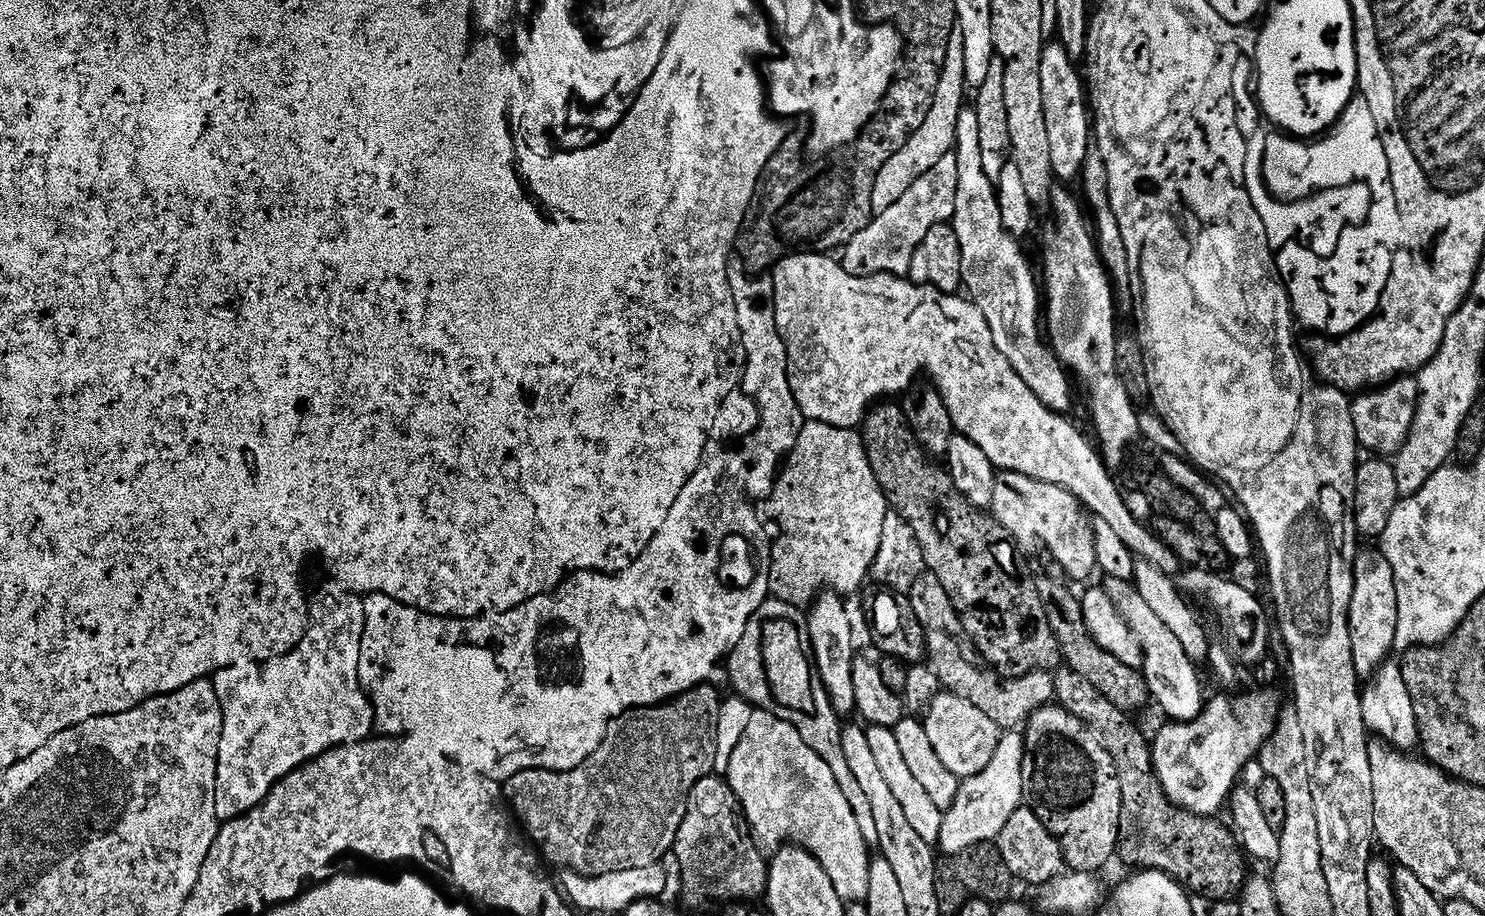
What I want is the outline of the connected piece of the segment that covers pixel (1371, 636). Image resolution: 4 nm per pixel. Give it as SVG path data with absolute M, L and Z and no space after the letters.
M1356 566L1353 567L1352 576L1355 578L1355 586L1351 594L1351 606L1348 607L1348 629L1351 634L1348 651L1352 655L1357 679L1366 680L1384 658L1391 655L1395 647L1398 622L1397 586L1393 570L1387 566Z

